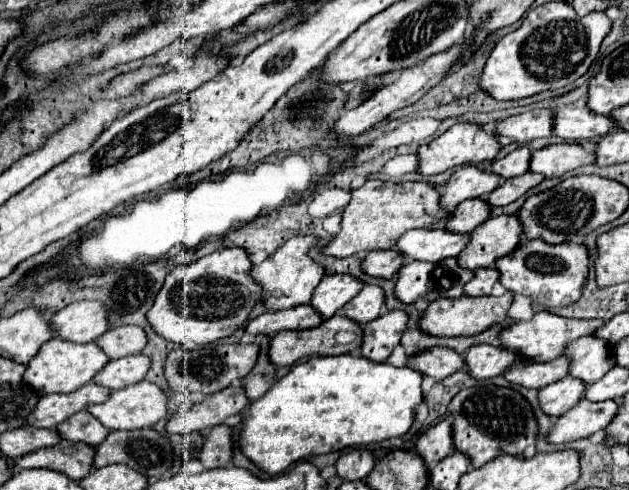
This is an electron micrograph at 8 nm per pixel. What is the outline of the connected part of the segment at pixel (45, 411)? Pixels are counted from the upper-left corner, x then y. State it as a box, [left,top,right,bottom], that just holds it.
[26,382,110,428]

